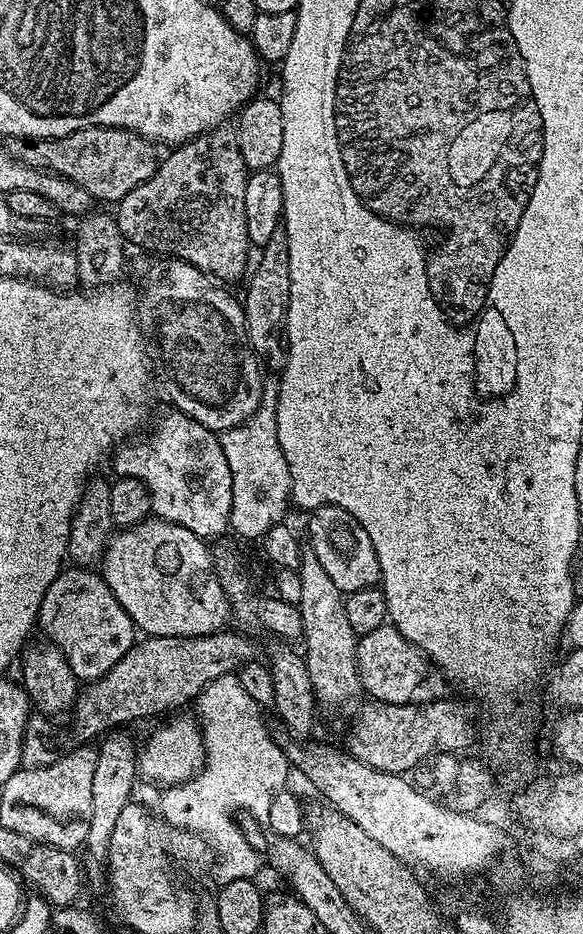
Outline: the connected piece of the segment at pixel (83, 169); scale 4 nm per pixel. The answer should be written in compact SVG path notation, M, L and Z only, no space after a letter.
M106 126L74 130L70 134L55 136L49 140L16 138L11 141L10 151L26 166L52 172L70 182L78 182L78 186L89 192L96 202L118 202L126 198L126 194L130 194L134 186L142 186L142 182L146 182L146 178L154 174L158 163L158 148L153 141L125 128Z

